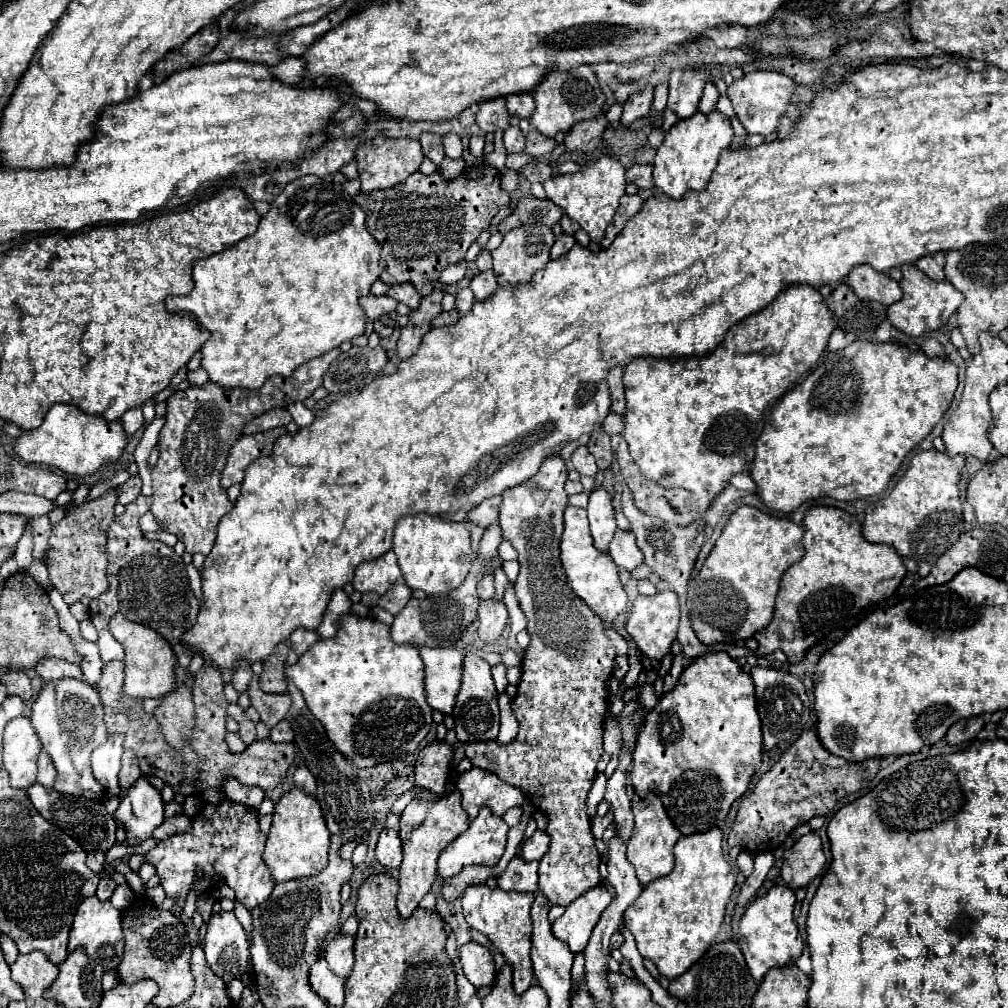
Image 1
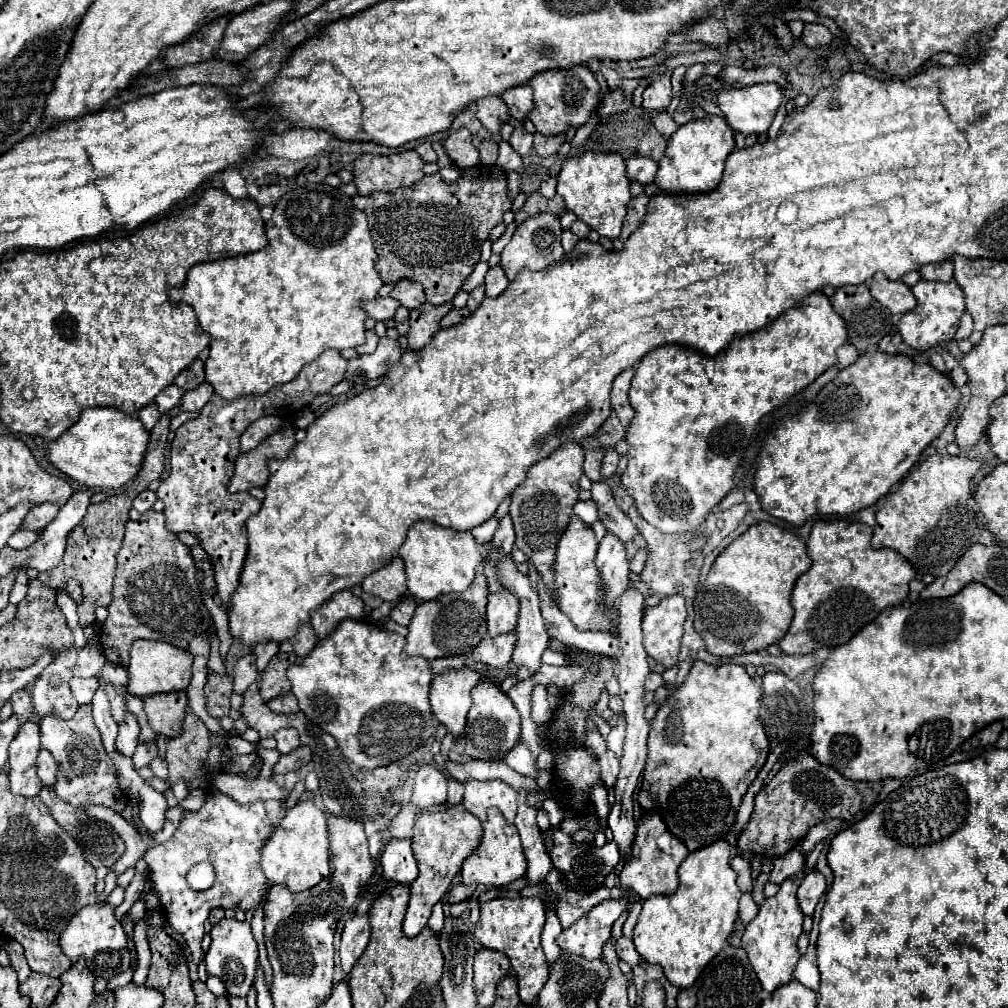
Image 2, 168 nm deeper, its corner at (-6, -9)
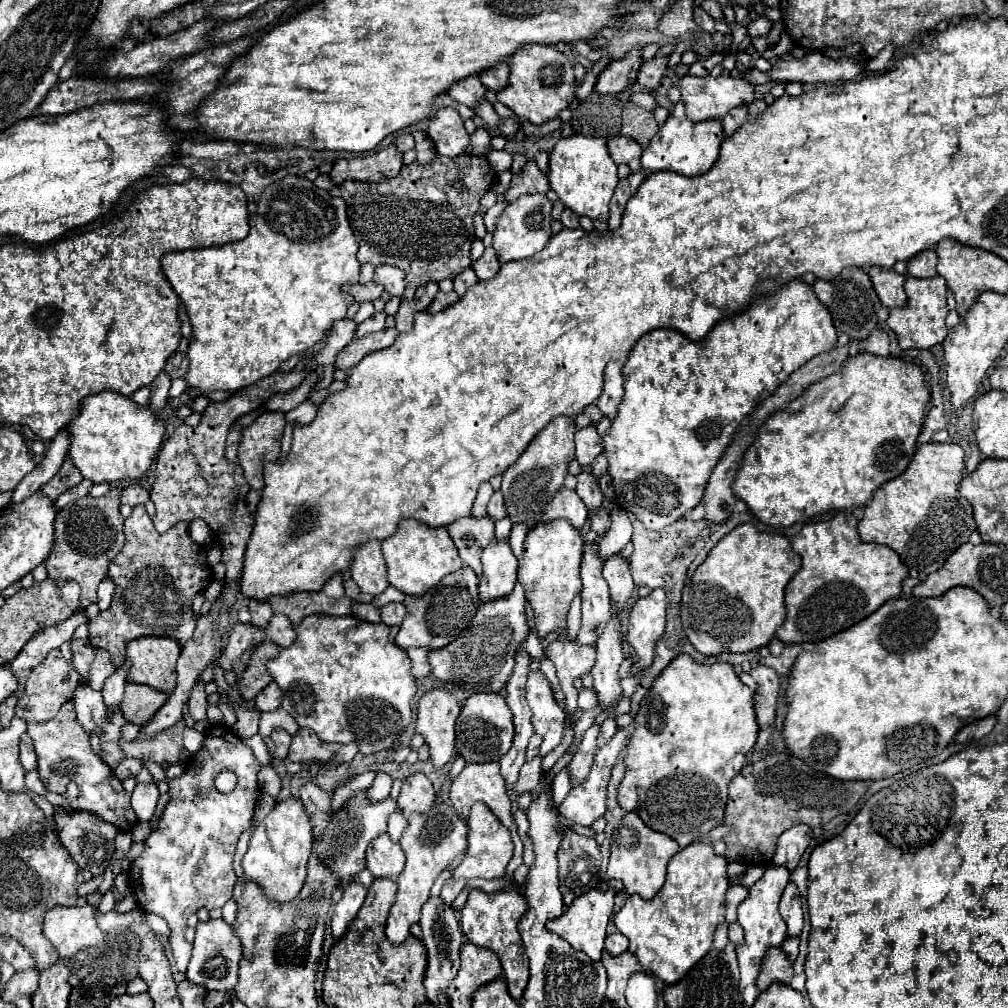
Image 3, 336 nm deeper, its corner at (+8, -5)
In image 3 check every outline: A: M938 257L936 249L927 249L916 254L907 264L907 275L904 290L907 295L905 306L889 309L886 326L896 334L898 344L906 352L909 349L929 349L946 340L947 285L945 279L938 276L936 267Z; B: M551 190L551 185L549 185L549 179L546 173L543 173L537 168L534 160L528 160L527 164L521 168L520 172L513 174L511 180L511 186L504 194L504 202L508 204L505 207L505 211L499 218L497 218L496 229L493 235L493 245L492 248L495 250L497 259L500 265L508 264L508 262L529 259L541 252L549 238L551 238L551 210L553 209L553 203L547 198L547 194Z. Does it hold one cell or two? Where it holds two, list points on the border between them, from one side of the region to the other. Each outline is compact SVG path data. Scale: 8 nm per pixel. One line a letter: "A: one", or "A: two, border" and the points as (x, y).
A: two, border (907, 275), (915, 277), (937, 276)
B: two, border (544, 195), (537, 192), (524, 194), (508, 204)

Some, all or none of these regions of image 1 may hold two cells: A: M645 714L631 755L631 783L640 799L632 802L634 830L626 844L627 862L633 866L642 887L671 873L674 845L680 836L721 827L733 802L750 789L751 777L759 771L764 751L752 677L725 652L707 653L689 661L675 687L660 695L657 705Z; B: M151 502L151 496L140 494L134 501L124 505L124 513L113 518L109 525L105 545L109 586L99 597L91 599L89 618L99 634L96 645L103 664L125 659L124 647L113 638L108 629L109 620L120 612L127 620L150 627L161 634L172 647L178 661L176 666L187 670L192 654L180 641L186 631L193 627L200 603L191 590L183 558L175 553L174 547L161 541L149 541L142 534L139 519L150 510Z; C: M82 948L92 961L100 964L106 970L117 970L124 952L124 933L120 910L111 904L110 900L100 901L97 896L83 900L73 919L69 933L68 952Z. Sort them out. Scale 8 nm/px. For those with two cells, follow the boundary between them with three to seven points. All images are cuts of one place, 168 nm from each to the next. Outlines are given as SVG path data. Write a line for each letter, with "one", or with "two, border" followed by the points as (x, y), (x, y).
A: two, border (640, 798), (648, 793), (654, 793), (662, 802), (666, 815), (682, 834)
B: one
C: one

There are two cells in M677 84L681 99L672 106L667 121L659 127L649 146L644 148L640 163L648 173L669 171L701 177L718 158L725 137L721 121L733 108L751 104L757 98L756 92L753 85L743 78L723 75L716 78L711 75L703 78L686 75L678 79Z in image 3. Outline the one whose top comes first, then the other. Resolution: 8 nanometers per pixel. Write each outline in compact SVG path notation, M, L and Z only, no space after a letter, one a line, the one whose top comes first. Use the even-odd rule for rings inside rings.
M686 75L678 79L677 84L680 89L682 103L685 105L686 116L693 120L693 123L701 123L708 120L719 120L730 114L733 108L749 105L756 97L755 89L748 81L741 77L733 78L732 76L713 77L711 75L703 78Z
M680 99L672 106L667 121L659 127L657 134L649 141L649 146L644 148L640 156L641 166L648 173L669 171L688 177L701 177L713 167L718 158L725 137L723 129L719 120L693 123L686 116L685 105Z

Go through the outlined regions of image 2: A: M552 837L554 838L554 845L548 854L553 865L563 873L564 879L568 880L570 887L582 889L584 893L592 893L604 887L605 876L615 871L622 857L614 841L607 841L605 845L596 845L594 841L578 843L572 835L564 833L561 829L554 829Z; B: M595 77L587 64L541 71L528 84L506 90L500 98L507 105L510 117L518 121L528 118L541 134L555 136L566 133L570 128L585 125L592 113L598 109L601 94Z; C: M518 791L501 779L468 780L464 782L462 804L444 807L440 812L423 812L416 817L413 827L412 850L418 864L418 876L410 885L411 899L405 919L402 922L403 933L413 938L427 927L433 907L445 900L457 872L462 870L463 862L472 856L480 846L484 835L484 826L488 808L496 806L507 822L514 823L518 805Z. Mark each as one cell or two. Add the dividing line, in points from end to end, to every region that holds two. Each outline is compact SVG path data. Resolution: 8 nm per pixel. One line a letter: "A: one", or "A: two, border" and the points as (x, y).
A: one
B: two, border (528, 83), (532, 91), (532, 105), (526, 114), (527, 117)
C: two, border (463, 803), (472, 813), (482, 822)

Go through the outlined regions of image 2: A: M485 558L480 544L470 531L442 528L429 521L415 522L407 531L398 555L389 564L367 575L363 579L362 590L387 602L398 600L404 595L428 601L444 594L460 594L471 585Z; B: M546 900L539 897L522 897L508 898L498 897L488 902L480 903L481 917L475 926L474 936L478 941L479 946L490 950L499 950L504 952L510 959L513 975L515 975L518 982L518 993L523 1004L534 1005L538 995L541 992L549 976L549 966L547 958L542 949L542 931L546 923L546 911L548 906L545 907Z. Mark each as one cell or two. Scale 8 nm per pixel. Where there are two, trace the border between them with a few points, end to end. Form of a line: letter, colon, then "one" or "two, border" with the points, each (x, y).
A: two, border (398, 554), (404, 567), (407, 594)
B: one

